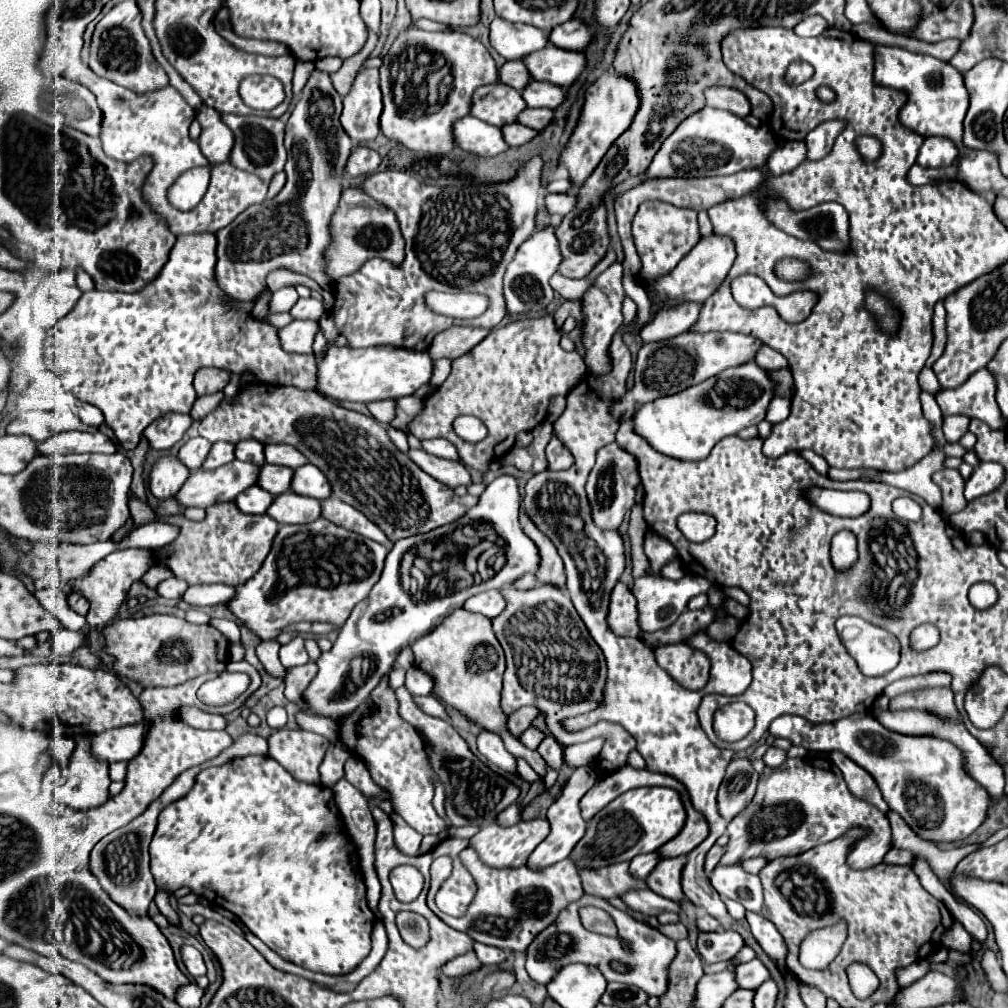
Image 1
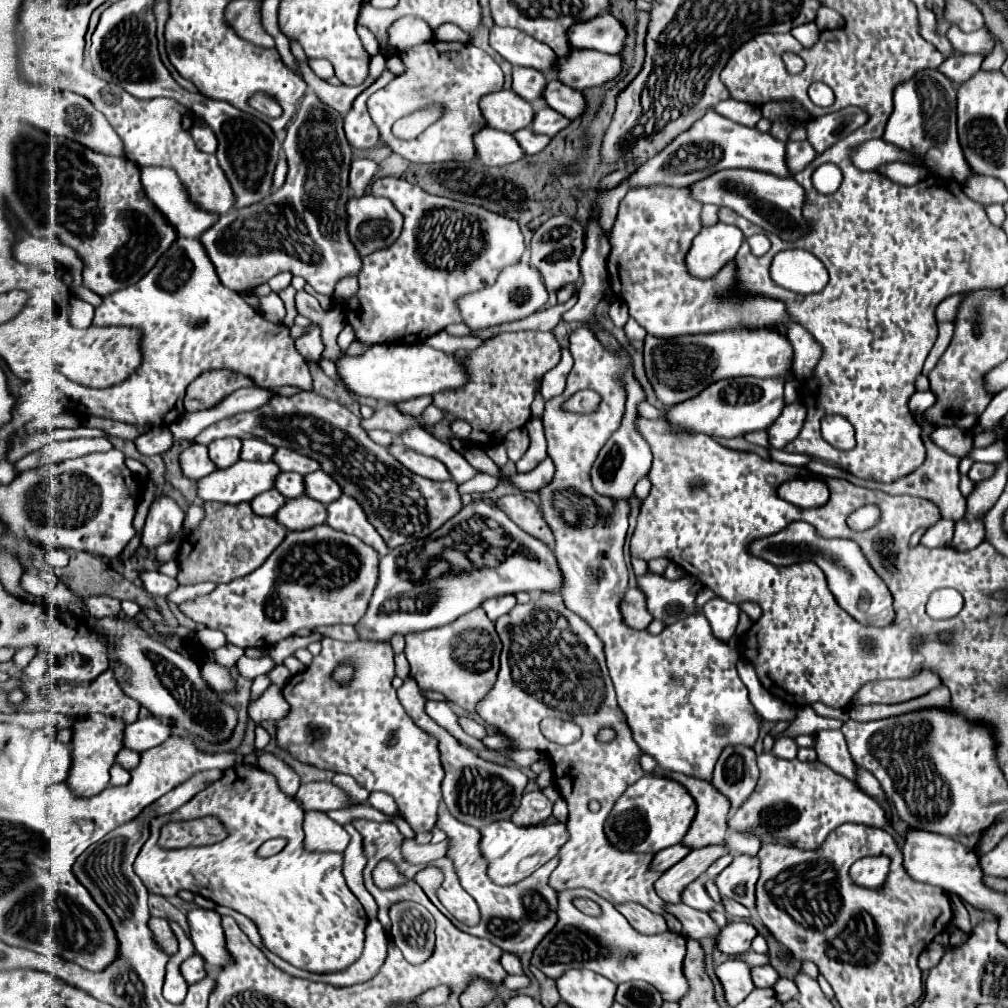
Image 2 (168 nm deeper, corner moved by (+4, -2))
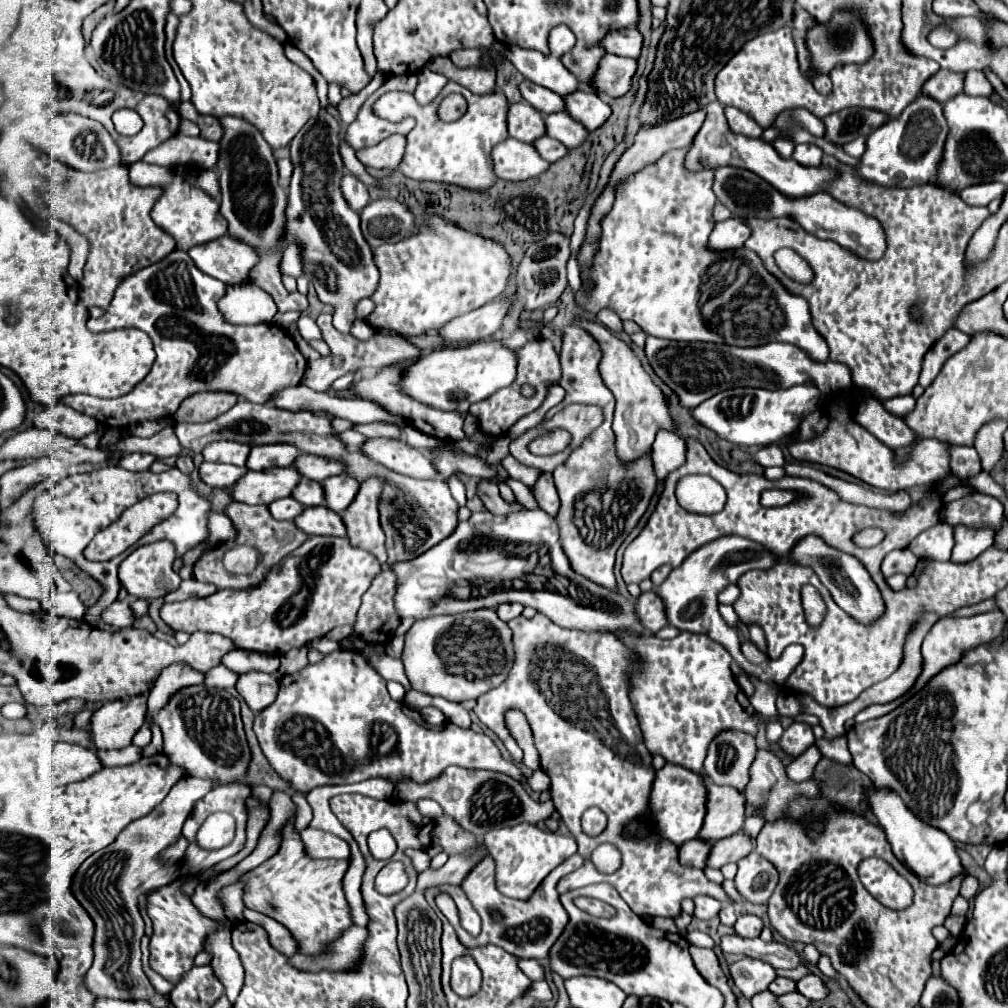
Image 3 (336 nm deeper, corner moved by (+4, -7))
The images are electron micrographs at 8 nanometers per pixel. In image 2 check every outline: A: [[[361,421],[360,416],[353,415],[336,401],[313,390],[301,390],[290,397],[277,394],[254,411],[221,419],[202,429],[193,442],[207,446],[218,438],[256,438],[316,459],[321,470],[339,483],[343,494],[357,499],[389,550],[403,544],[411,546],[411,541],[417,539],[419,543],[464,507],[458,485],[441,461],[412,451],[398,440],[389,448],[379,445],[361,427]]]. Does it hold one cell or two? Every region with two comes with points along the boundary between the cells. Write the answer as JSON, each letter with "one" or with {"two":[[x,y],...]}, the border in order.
{"A":{"two":[[388,448],[387,450],[410,471],[433,480],[451,480]]}}

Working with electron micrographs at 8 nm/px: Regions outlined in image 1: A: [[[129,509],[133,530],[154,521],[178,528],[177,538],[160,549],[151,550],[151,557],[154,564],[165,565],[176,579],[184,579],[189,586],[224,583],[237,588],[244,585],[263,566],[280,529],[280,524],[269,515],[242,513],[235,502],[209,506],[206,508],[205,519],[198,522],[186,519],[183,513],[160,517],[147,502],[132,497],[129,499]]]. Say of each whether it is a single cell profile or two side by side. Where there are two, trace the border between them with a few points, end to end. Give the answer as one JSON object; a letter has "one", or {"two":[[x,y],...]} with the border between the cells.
{"A":"one"}

